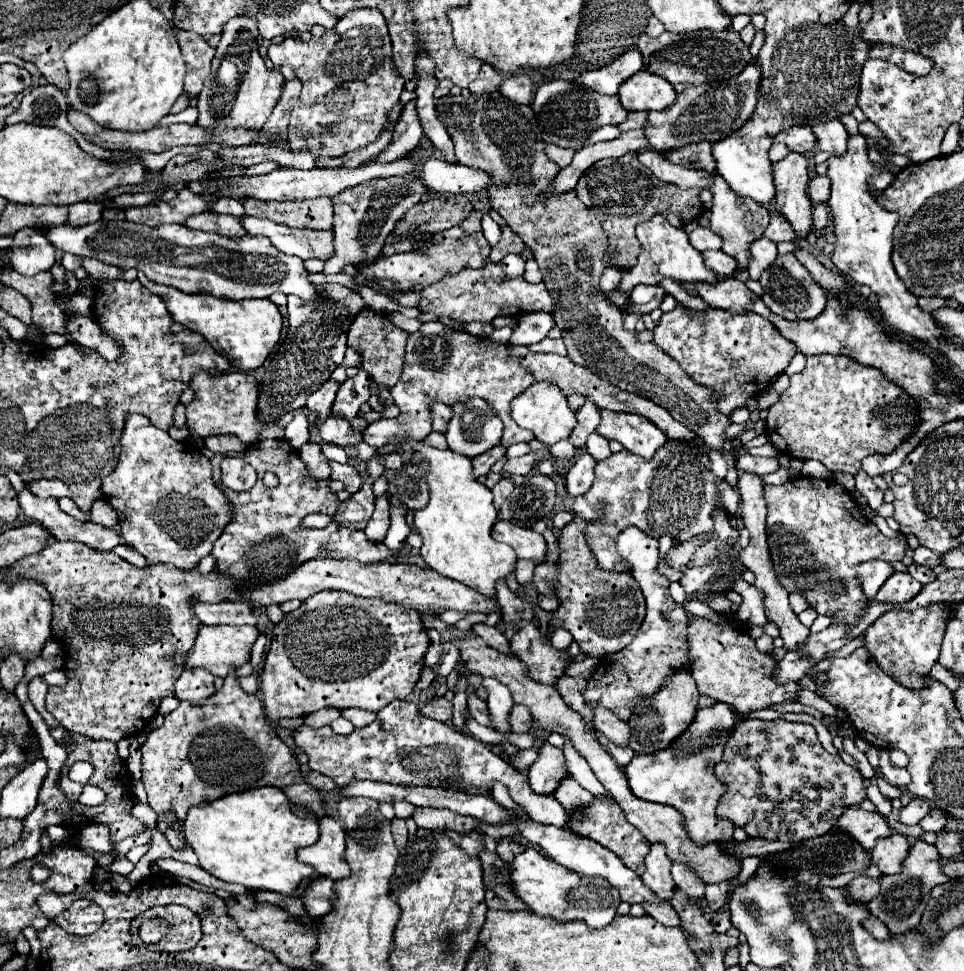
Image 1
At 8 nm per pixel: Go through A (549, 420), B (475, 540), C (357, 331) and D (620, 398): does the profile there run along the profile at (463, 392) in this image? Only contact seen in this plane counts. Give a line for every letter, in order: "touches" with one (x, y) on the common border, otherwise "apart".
A: touches (511, 415)
B: touches (405, 439)
C: touches (403, 362)
D: touches (520, 363)

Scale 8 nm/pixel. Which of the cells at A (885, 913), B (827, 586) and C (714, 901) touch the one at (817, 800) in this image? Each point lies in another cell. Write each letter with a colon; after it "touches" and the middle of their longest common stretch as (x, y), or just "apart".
A: apart
B: apart
C: apart

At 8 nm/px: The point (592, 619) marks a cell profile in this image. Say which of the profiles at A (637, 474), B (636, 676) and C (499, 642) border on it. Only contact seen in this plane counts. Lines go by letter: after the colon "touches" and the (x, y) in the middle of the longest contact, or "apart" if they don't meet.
A: touches (592, 550)
B: touches (642, 620)
C: apart

